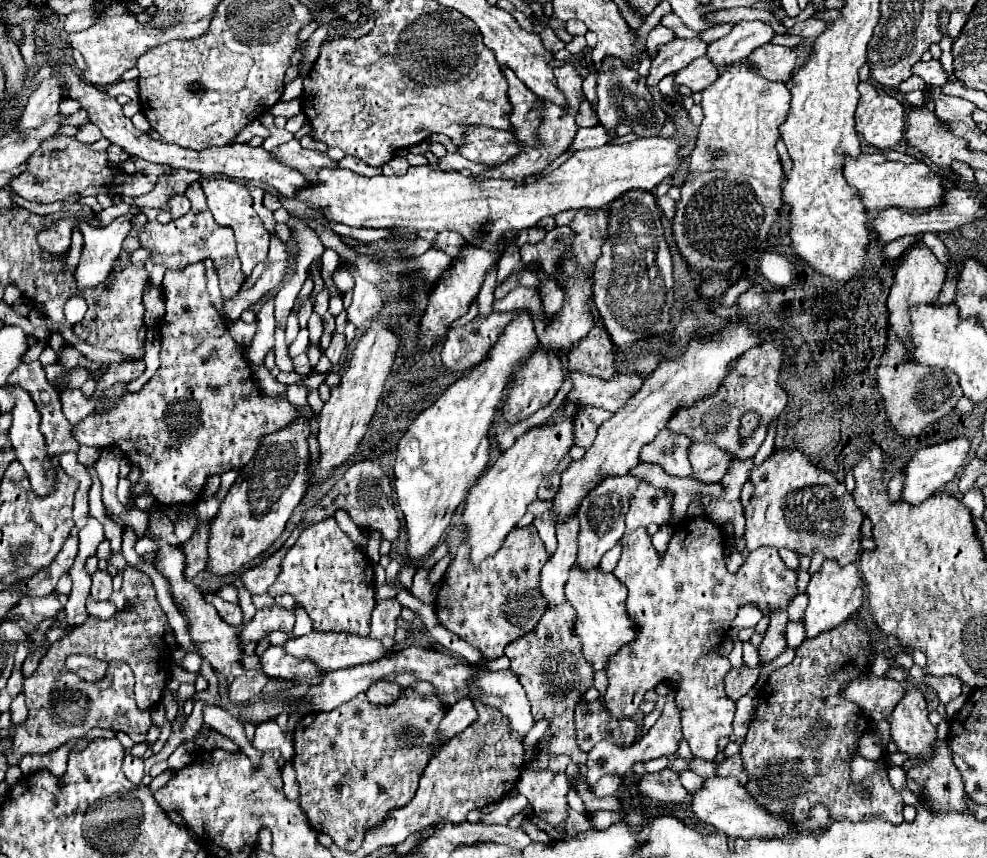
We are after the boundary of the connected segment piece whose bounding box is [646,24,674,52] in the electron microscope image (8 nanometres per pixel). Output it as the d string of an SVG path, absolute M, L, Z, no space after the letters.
M658 24L656 28L652 28L652 30L650 30L650 34L648 34L648 38L646 38L646 48L656 52L656 48L658 48L660 44L670 42L672 38L674 38L674 32L672 32L670 28L664 28L662 24Z

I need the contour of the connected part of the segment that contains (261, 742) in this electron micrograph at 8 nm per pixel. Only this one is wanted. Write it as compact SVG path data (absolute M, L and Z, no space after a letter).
M268 720L256 726L256 736L252 744L258 750L278 750L284 762L292 762L292 756L294 756L292 740L282 732L282 728L274 720Z

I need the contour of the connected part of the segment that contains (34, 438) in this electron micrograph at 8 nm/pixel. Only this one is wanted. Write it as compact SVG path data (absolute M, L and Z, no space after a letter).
M8 386L8 388L10 388L10 392L12 392L14 398L16 398L16 406L14 406L14 410L12 410L14 422L12 422L12 428L10 428L10 432L8 432L8 436L10 436L10 440L12 440L12 448L14 448L14 452L16 452L18 462L20 462L20 464L24 466L24 470L28 472L34 492L36 492L38 496L48 496L50 492L54 492L54 472L56 472L56 464L54 464L52 458L48 456L46 438L44 438L44 434L42 434L40 428L38 428L38 426L40 426L40 414L38 414L38 410L36 410L36 406L34 406L34 402L32 402L32 398L30 398L28 392L20 390L18 386Z

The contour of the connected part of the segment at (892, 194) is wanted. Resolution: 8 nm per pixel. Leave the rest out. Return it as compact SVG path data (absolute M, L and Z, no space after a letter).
M862 154L860 158L850 158L844 164L844 176L850 186L854 186L864 206L870 212L886 210L886 208L902 208L902 210L930 210L942 206L944 202L944 186L942 178L924 162L916 164L902 164L892 162L884 154Z

